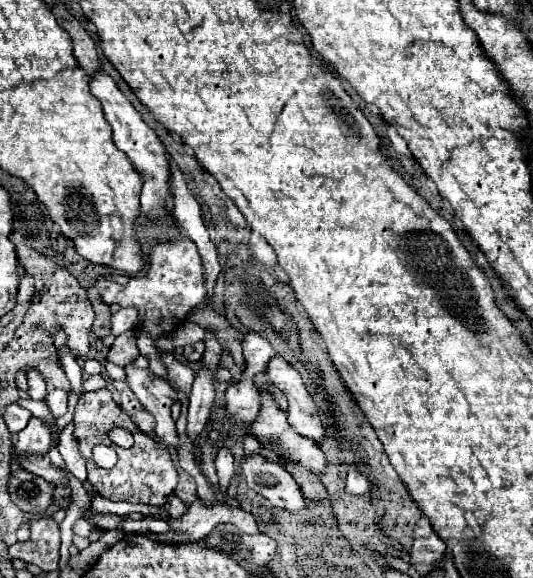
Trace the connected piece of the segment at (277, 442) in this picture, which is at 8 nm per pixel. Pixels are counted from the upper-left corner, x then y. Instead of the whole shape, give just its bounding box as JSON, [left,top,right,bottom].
[253,388,327,474]

